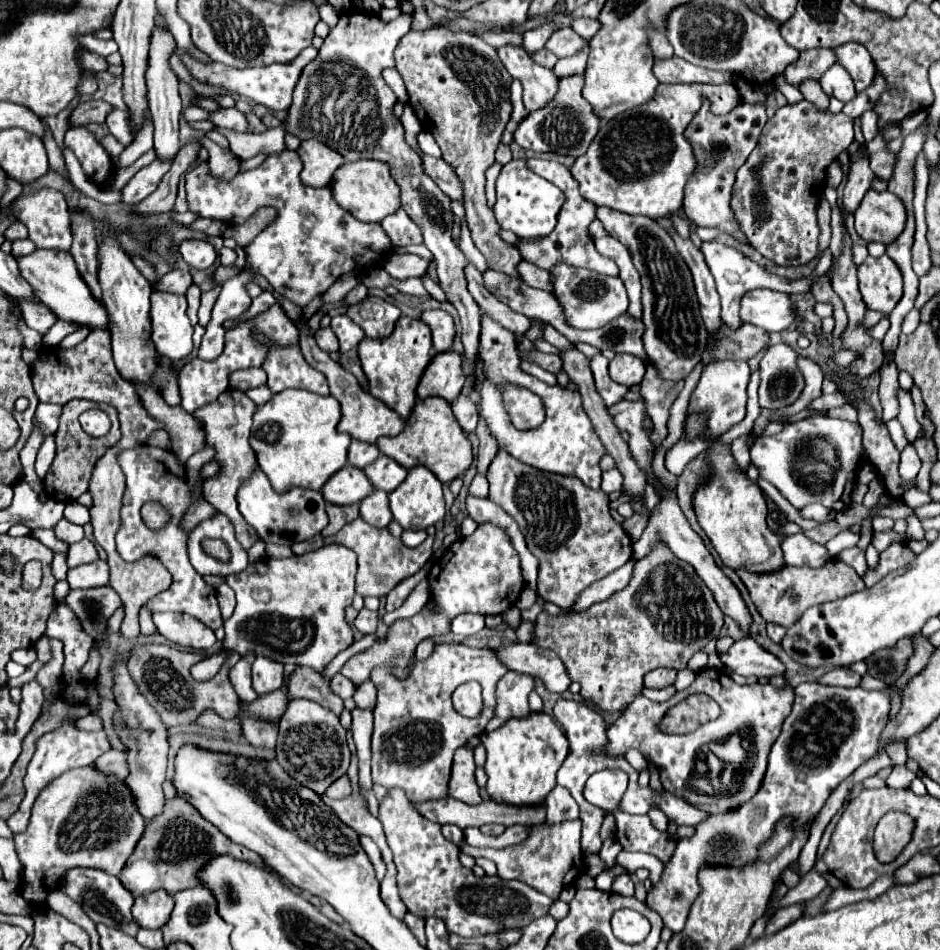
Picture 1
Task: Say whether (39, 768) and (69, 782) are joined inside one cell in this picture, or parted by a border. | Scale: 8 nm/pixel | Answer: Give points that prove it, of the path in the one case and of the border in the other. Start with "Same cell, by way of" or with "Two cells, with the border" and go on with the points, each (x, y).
Two cells, with the border (29, 824), (35, 799), (51, 781), (60, 777), (63, 773), (69, 772), (71, 769), (87, 767), (87, 765), (93, 764)

